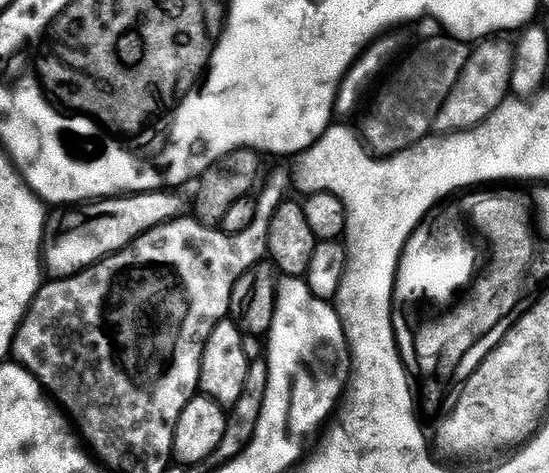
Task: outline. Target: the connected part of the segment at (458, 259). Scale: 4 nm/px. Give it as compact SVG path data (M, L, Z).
M455 225L444 226L441 231L429 236L426 236L421 226L408 240L399 262L399 270L396 272L392 321L395 324L396 344L399 346L400 356L403 358L404 367L410 372L415 366L413 335L417 329L416 324L412 322L414 308L424 302L446 306L455 301L478 276L474 266L475 260L476 255L473 255L472 248L469 248L467 240L464 240Z

